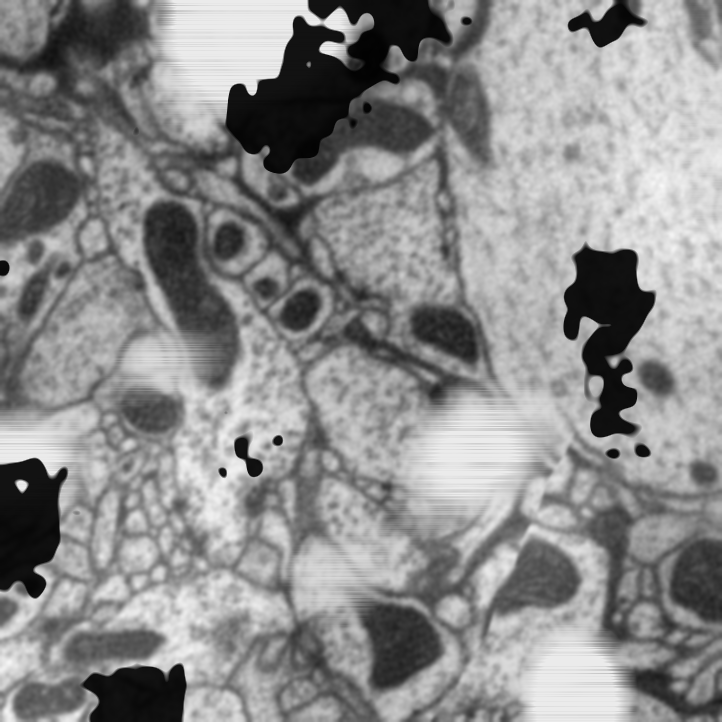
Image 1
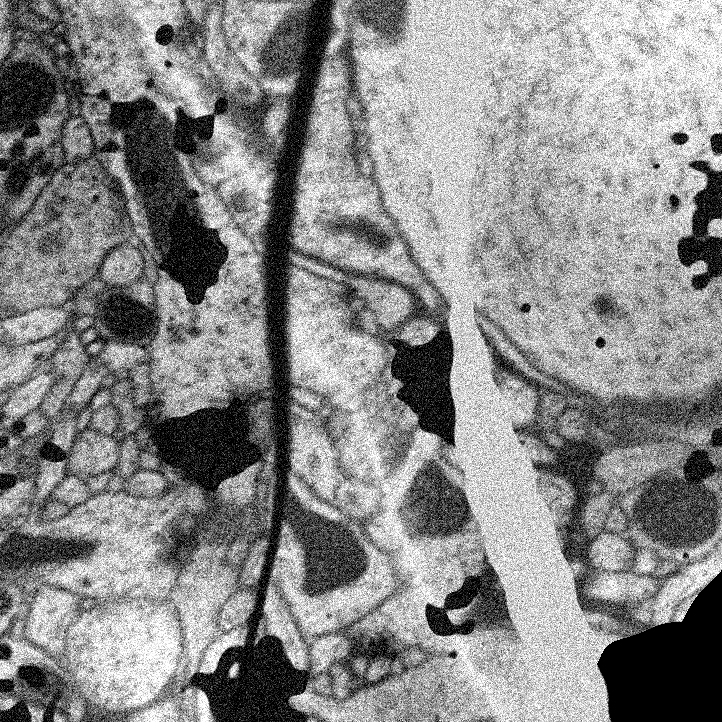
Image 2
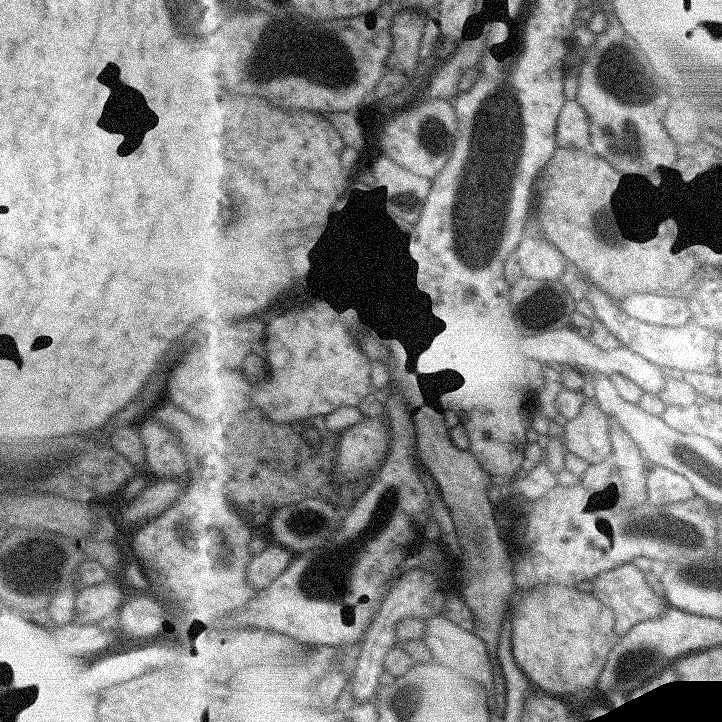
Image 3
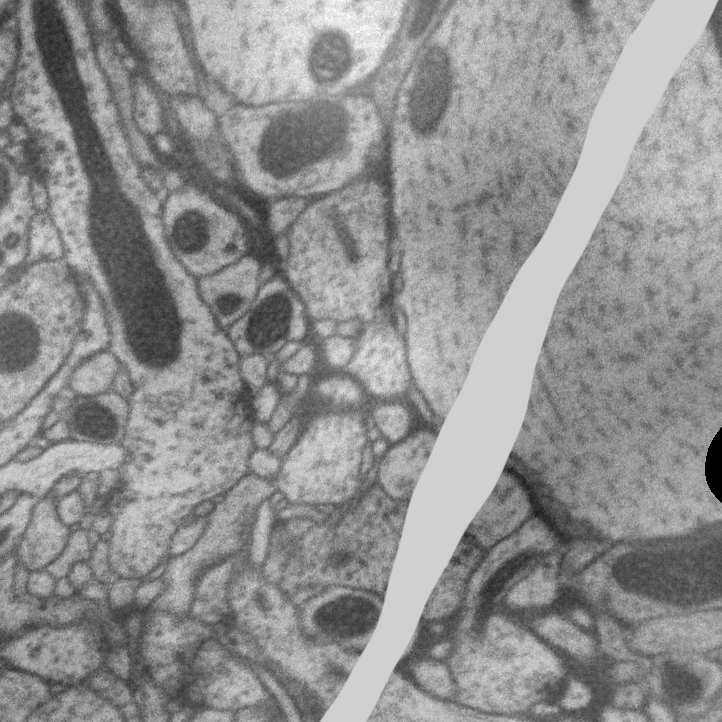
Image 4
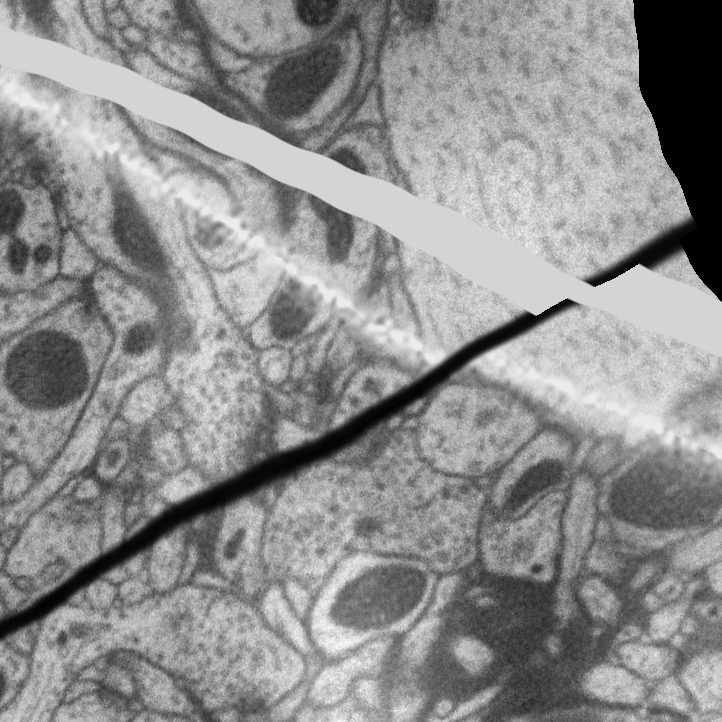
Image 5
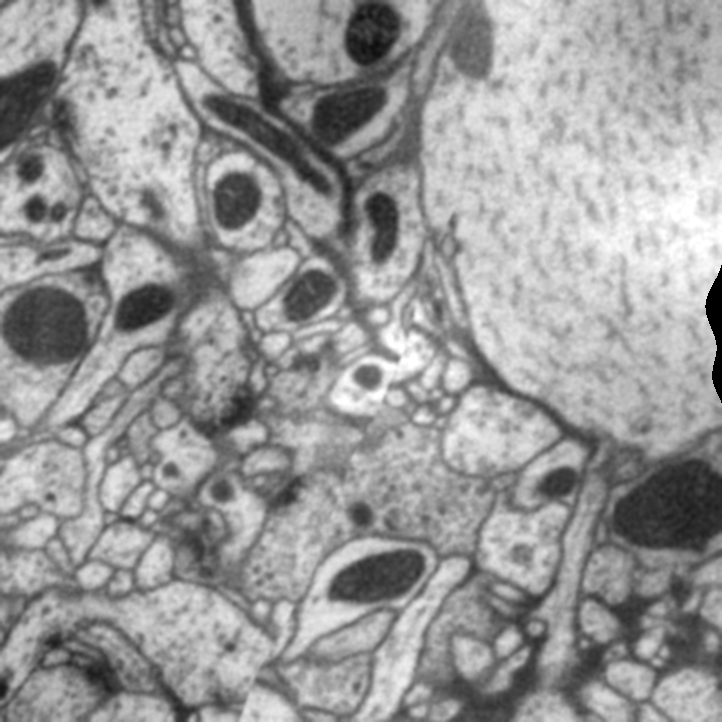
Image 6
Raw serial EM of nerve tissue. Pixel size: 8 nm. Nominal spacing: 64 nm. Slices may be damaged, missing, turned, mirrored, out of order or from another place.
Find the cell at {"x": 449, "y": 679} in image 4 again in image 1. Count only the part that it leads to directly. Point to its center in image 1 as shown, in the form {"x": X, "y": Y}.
{"x": 453, "y": 609}

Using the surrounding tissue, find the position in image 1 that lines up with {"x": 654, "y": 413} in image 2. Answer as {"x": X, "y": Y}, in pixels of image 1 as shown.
{"x": 691, "y": 479}

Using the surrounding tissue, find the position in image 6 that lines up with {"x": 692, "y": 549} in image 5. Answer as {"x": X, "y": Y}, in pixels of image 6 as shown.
{"x": 685, "y": 576}

